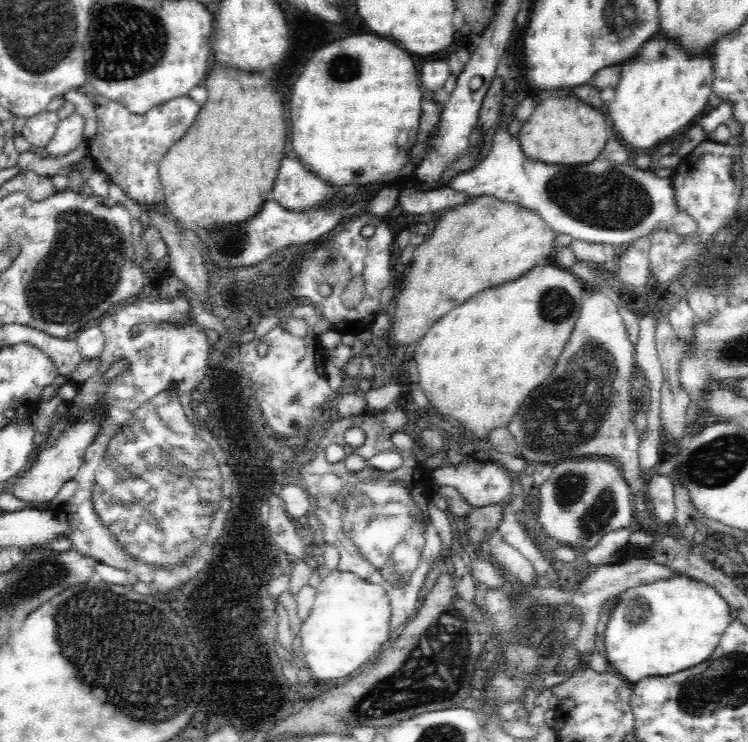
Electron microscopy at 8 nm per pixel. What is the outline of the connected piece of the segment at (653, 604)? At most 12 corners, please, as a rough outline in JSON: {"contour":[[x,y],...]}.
{"contour":[[685,574],[629,588],[604,632],[631,685],[693,668],[732,620]]}

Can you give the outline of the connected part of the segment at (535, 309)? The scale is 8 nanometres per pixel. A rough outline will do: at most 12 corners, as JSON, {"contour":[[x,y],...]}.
{"contour":[[553,263],[416,342],[433,413],[484,439],[552,374],[587,289]]}

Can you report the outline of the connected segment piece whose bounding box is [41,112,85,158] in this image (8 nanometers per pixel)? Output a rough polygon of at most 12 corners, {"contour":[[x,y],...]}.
{"contour":[[76,112],[60,119],[43,155],[70,154],[85,138]]}

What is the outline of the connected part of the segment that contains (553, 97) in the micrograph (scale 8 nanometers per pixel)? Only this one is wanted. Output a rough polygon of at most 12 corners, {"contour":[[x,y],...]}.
{"contour":[[550,90],[518,136],[532,160],[589,163],[608,118],[574,93]]}

